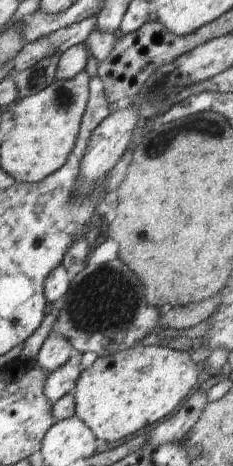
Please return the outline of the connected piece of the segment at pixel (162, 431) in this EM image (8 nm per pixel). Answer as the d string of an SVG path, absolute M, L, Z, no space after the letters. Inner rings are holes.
M200 389L196 391L184 406L178 408L176 414L171 415L168 420L156 426L146 436L146 445L158 448L160 444L170 444L170 442L181 442L183 438L192 430L198 422L200 415L208 404L207 394Z

